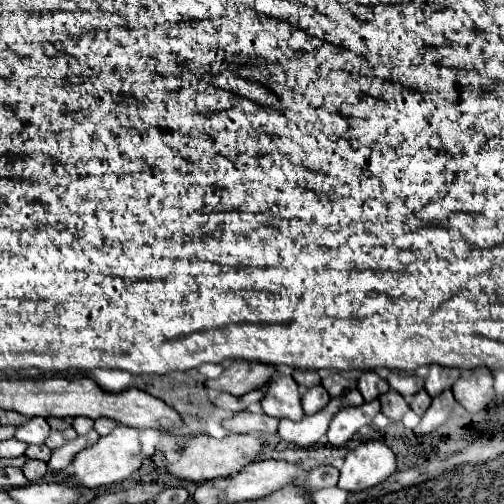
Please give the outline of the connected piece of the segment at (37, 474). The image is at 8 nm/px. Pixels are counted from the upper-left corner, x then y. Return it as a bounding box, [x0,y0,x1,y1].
[22,461,48,481]

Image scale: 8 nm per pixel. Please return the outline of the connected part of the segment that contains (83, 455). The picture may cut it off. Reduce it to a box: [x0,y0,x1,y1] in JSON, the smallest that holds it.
[70,425,144,487]

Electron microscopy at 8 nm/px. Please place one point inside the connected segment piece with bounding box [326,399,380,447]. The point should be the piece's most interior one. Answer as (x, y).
(348, 421)

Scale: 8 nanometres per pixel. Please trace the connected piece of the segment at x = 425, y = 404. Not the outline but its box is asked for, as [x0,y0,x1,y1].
[410,391,432,415]

